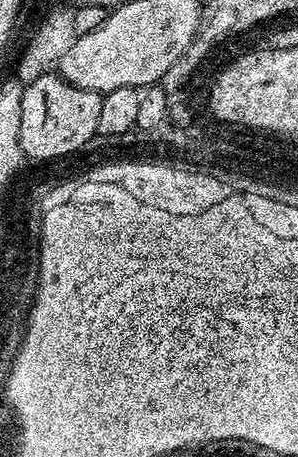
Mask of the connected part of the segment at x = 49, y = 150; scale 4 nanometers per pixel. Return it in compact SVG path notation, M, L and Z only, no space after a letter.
M43 72L35 77L39 78L33 79L31 83L28 81L23 87L19 143L28 159L51 156L54 160L61 160L99 134L97 119L103 95L98 90L77 88L55 72Z

